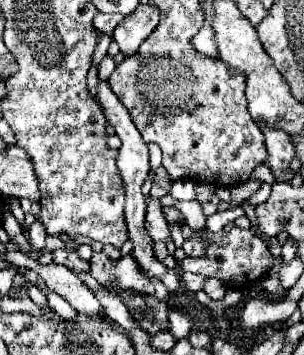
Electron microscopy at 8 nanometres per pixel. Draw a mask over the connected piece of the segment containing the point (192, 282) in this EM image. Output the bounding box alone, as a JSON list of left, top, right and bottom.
[181,273,207,293]

